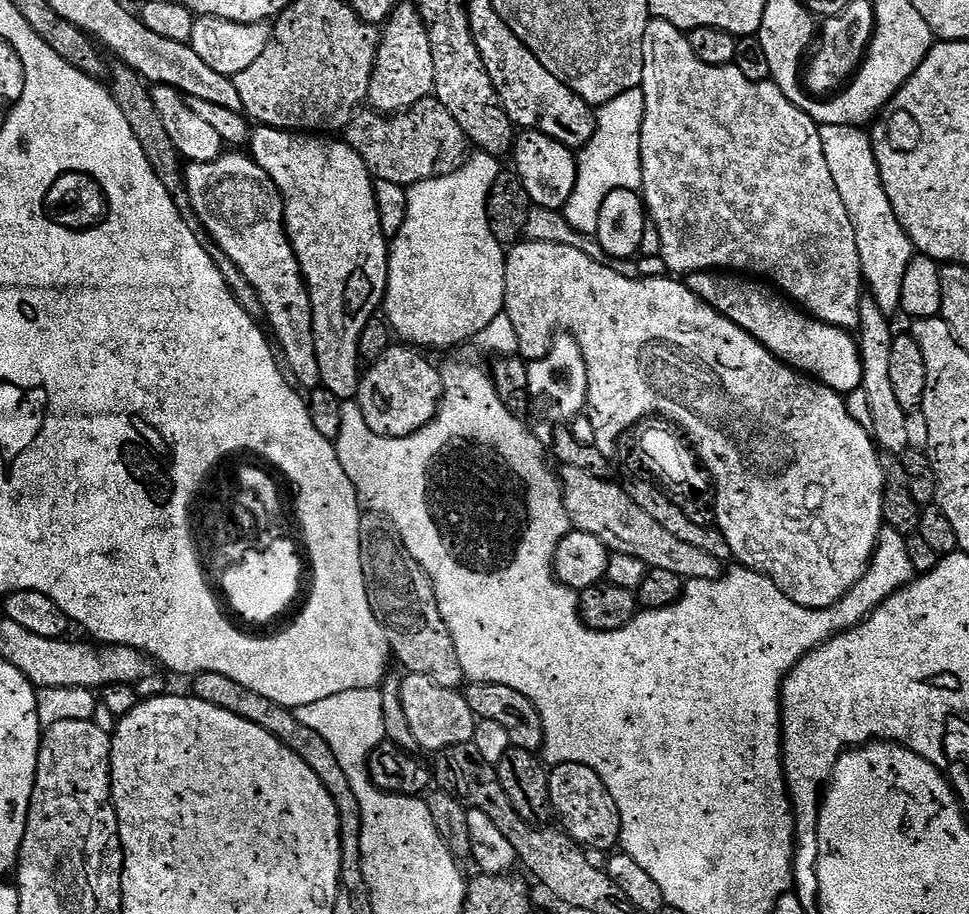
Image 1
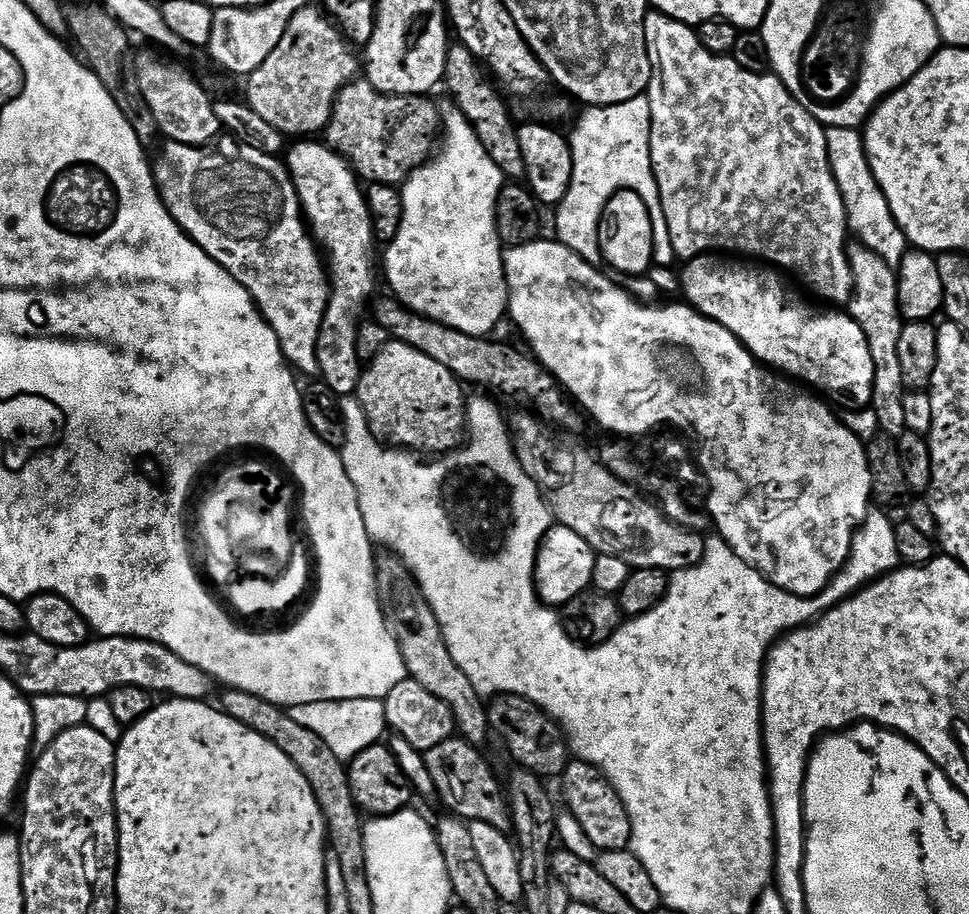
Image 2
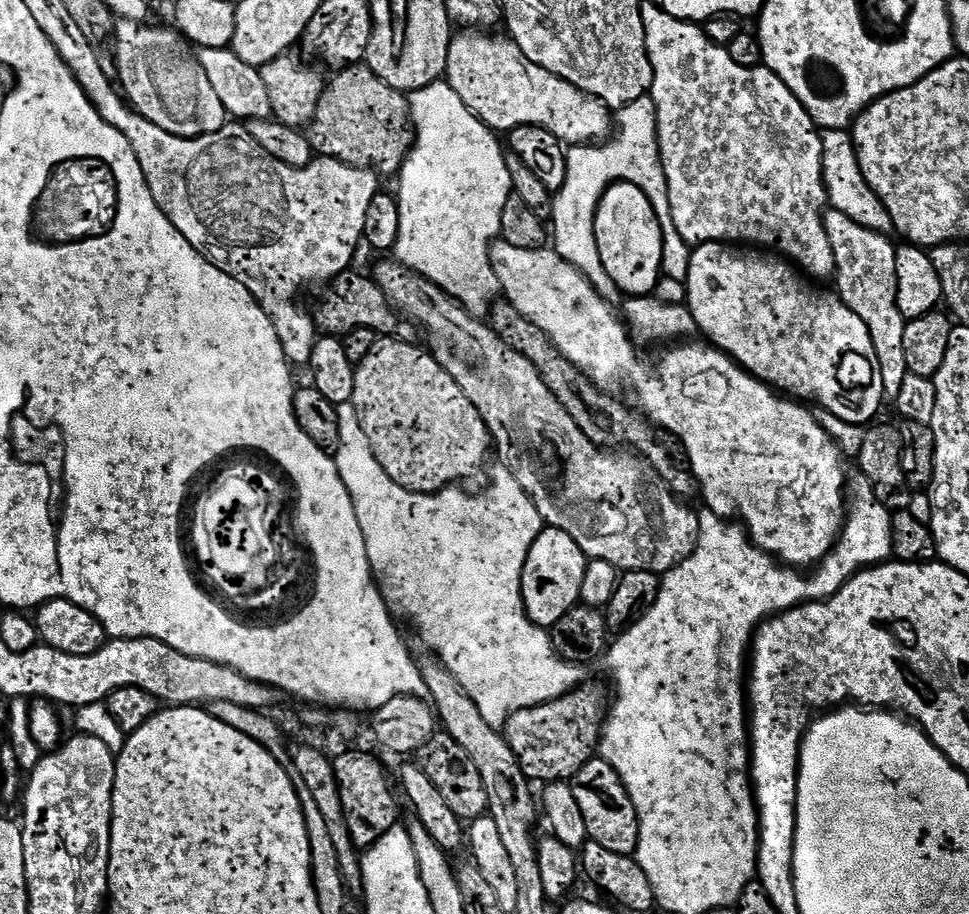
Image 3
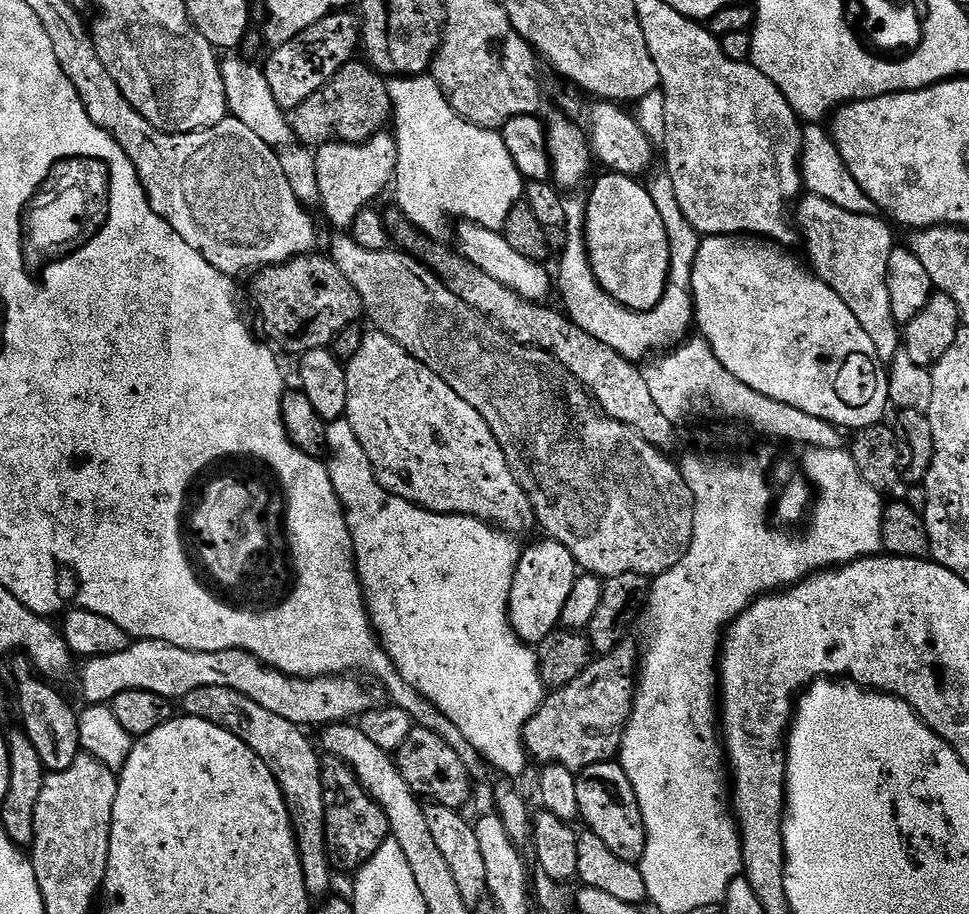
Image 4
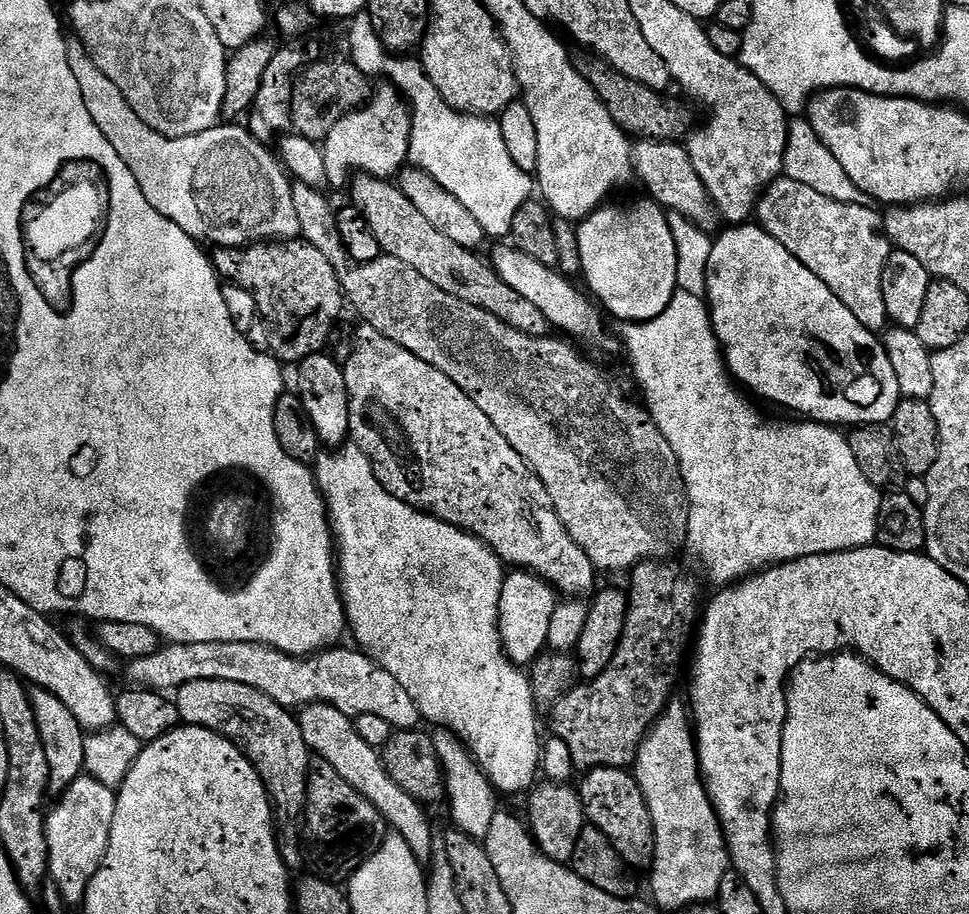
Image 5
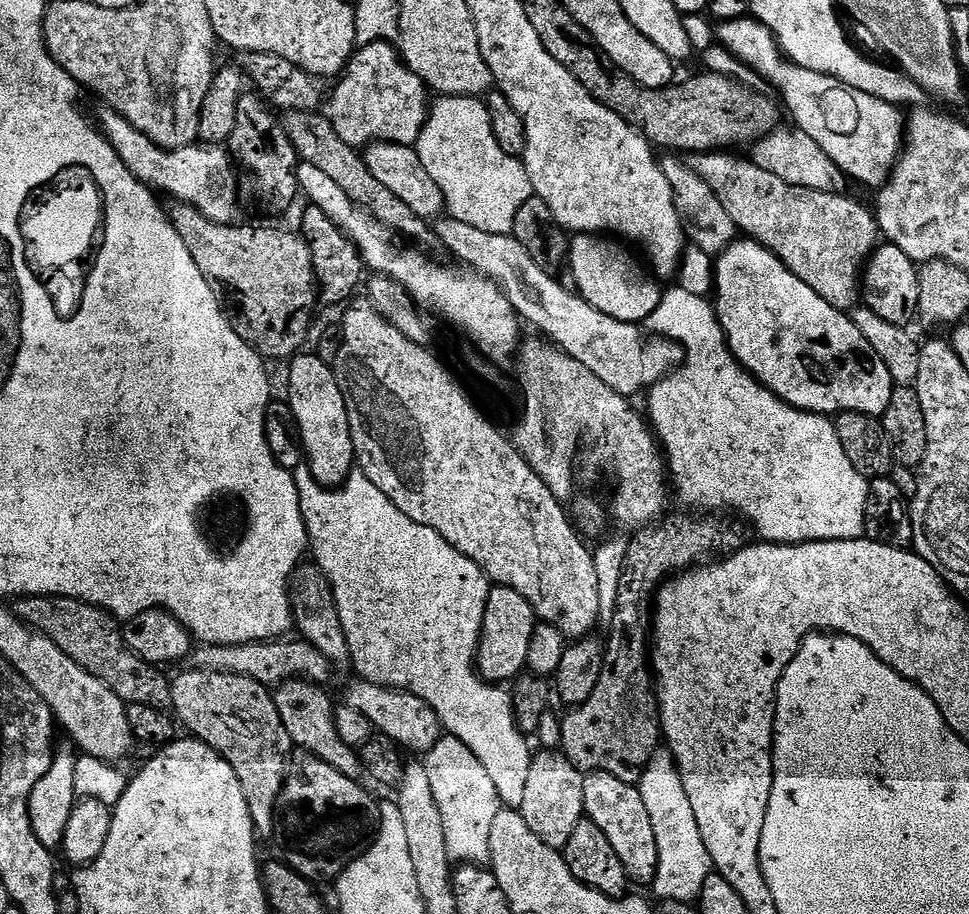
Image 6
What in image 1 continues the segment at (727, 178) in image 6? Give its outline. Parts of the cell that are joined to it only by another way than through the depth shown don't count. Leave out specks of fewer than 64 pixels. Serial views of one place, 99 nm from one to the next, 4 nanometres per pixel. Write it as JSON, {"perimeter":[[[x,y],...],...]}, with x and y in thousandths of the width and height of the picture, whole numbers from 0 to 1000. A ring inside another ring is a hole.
{"perimeter":[[[893,326],[888,333],[888,358],[885,360],[885,375],[888,391],[892,402],[892,418],[890,426],[894,429],[895,439],[898,440],[898,450],[901,453],[900,480],[909,496],[918,499],[932,500],[939,491],[939,478],[936,473],[935,462],[937,452],[928,442],[926,432],[923,431],[923,418],[918,418],[918,387],[923,362],[917,342],[911,341],[904,334],[903,328]]]}

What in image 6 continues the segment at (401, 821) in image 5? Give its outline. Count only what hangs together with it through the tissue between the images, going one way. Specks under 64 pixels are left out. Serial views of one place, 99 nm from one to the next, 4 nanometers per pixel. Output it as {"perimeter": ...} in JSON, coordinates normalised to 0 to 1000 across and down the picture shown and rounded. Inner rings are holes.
{"perimeter":[[[295,744],[284,754],[283,765],[287,772],[287,781],[291,786],[291,794],[299,803],[302,815],[307,819],[315,818],[319,828],[326,828],[349,842],[353,847],[366,850],[373,844],[370,826],[361,815],[355,814],[347,798],[347,778],[343,766],[334,758],[331,749],[317,744]]]}

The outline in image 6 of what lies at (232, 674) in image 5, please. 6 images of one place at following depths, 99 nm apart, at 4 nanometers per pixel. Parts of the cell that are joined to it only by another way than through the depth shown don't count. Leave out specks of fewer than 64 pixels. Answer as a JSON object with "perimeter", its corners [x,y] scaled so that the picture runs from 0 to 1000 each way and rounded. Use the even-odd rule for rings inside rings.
{"perimeter":[[[286,698],[280,702],[262,705],[206,705],[197,714],[197,730],[204,735],[253,740],[273,751],[288,751],[295,744],[317,744],[331,751],[337,749],[337,744],[345,736],[344,728],[317,700],[297,699]],[[375,742],[368,744],[368,748],[359,757],[358,774],[372,778],[391,804],[402,807],[414,819],[422,818],[423,822],[432,825],[442,824],[454,811],[456,806],[454,788],[438,766],[432,766],[427,759],[417,757],[414,753],[381,748]]]}

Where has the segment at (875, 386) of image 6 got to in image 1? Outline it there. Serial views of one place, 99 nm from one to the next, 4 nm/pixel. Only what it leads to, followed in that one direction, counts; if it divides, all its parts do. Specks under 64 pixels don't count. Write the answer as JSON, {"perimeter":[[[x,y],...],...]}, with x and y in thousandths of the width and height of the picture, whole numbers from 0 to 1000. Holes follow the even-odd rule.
{"perimeter":[[[751,295],[716,298],[709,303],[708,310],[717,324],[774,364],[807,397],[868,431],[890,425],[892,402],[884,369],[878,362],[862,359],[835,346],[810,327],[796,310],[769,304]]]}

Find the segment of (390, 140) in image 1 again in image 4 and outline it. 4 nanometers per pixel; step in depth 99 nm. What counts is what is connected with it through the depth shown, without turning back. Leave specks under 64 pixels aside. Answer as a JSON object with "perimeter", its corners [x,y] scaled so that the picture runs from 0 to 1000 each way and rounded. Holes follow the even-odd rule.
{"perimeter":[[[379,68],[353,72],[332,98],[320,103],[312,116],[300,124],[301,142],[309,156],[328,164],[333,158],[373,158],[397,143],[406,130],[407,119],[400,102],[400,88]]]}

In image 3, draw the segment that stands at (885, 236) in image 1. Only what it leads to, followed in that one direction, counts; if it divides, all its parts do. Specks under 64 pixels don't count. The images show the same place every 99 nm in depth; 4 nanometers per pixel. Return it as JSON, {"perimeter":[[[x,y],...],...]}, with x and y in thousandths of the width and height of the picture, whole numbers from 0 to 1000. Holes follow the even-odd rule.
{"perimeter":[[[849,141],[846,146],[848,160],[848,186],[850,187],[850,206],[854,209],[854,223],[862,231],[873,234],[873,239],[881,239],[885,247],[894,247],[894,252],[902,252],[913,256],[922,253],[921,240],[908,214],[894,199],[890,184],[883,172],[883,161],[879,154],[878,143]]]}

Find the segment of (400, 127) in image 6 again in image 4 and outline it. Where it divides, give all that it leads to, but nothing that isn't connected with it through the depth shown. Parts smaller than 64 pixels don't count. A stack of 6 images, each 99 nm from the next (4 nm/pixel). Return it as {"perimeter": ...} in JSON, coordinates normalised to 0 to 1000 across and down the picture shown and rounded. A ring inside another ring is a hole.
{"perimeter":[[[404,143],[391,144],[389,149],[383,149],[373,158],[352,158],[344,155],[333,158],[326,166],[326,181],[328,182],[328,204],[330,205],[330,223],[338,235],[341,244],[347,252],[362,251],[365,239],[375,228],[381,226],[396,210],[396,205],[404,202],[409,196],[409,183],[411,182],[411,160],[408,148]]]}

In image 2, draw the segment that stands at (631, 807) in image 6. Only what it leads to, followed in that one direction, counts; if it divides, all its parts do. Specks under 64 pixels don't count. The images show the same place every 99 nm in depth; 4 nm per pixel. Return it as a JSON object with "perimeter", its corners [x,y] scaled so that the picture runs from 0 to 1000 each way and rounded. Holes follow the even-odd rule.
{"perimeter":[[[587,835],[580,846],[582,853],[582,875],[585,887],[601,902],[605,914],[619,932],[642,930],[652,921],[652,905],[646,882],[634,864],[634,860],[611,836]]]}

